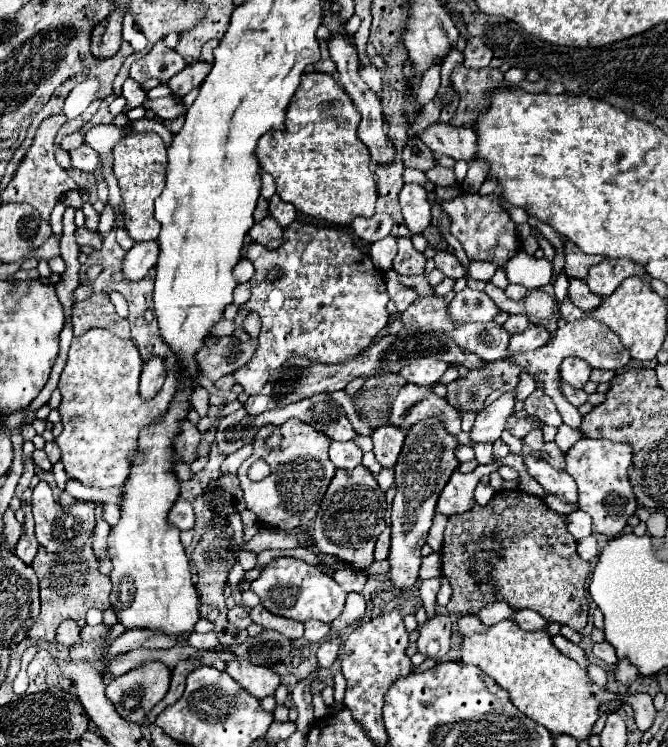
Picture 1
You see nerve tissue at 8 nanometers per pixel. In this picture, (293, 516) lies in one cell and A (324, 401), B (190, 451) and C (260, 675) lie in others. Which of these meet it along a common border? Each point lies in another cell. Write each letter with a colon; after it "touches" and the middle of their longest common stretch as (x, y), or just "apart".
A: touches (311, 425)
B: apart
C: apart

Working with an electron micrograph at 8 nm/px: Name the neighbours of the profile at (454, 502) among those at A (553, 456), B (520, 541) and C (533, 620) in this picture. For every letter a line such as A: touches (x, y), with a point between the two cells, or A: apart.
A: apart
B: touches (462, 513)
C: apart

